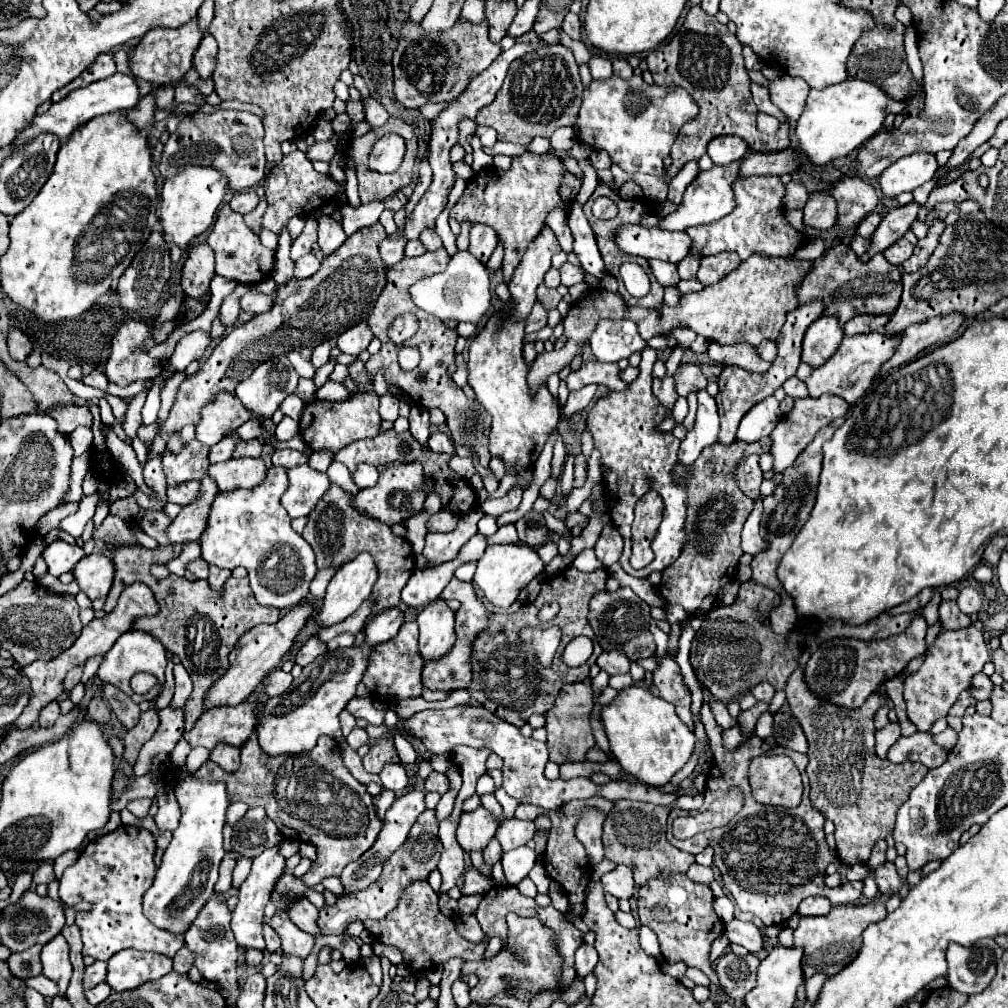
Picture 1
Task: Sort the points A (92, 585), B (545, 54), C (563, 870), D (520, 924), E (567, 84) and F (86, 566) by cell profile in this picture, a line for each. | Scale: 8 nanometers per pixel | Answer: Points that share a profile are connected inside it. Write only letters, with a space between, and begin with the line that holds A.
A F
B E
C
D

